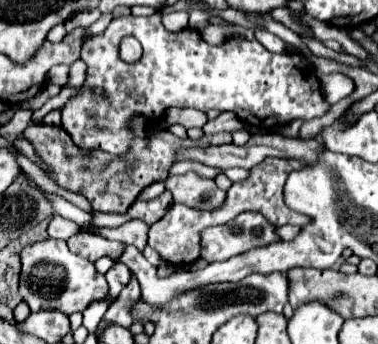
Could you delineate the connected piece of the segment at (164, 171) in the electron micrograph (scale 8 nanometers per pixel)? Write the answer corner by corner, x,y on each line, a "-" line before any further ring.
28,125
24,131
24,137
34,145
36,155
46,167
44,173
52,181
56,181
62,189
84,195
90,201
92,209
114,211
114,213
126,213
144,187
156,181
164,181
168,177
170,167
176,163
180,149
205,147
200,141
178,139
170,131
156,131
148,145
144,145
142,141
134,141
126,157
110,157
108,153
102,153
102,151
84,153
72,143
70,135
62,127

